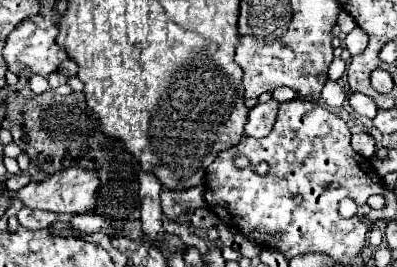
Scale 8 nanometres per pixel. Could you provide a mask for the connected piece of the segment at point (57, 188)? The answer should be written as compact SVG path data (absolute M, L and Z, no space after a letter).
M65 168L61 172L55 172L43 182L27 184L17 192L17 196L29 208L51 210L57 214L85 214L85 212L93 212L97 204L97 196L95 196L97 186L99 186L97 172L91 172L87 168Z

